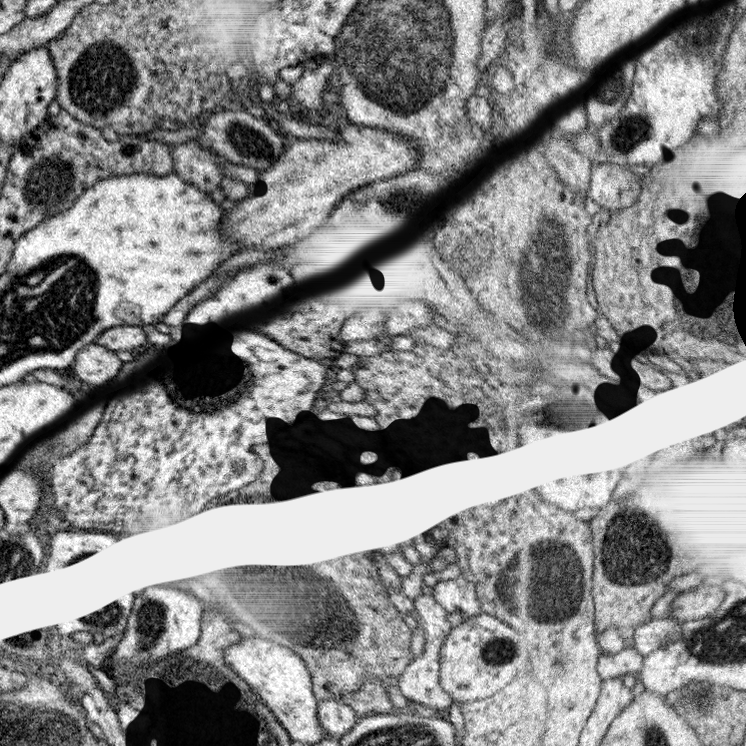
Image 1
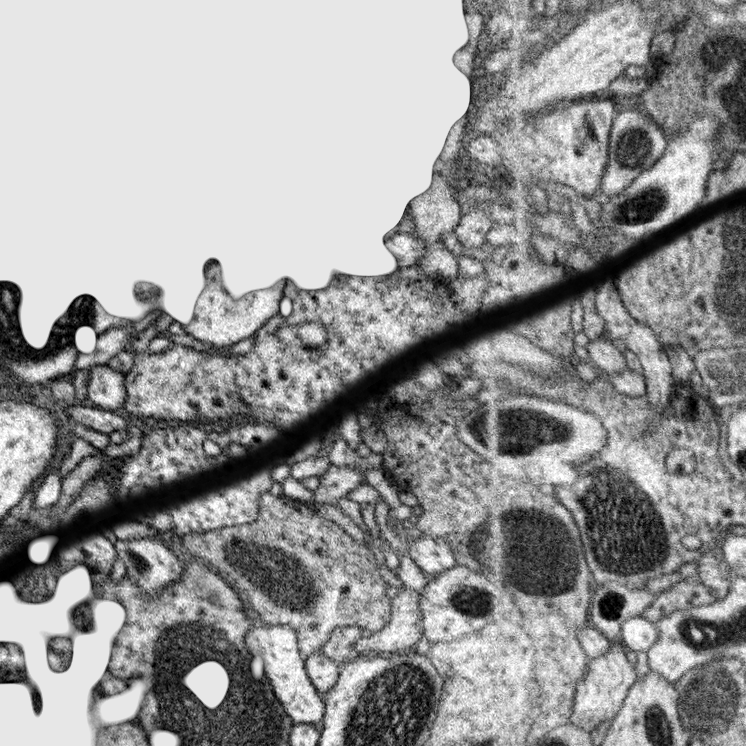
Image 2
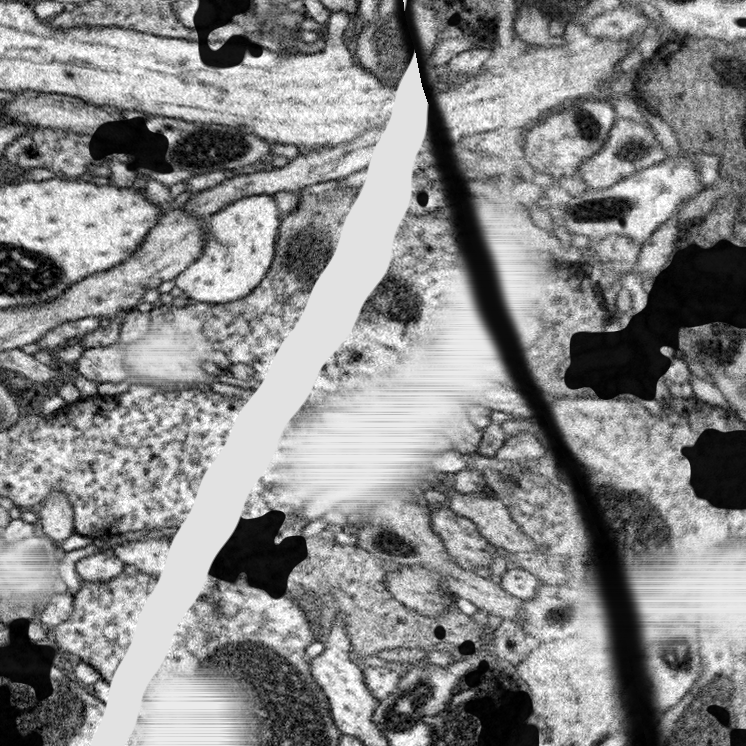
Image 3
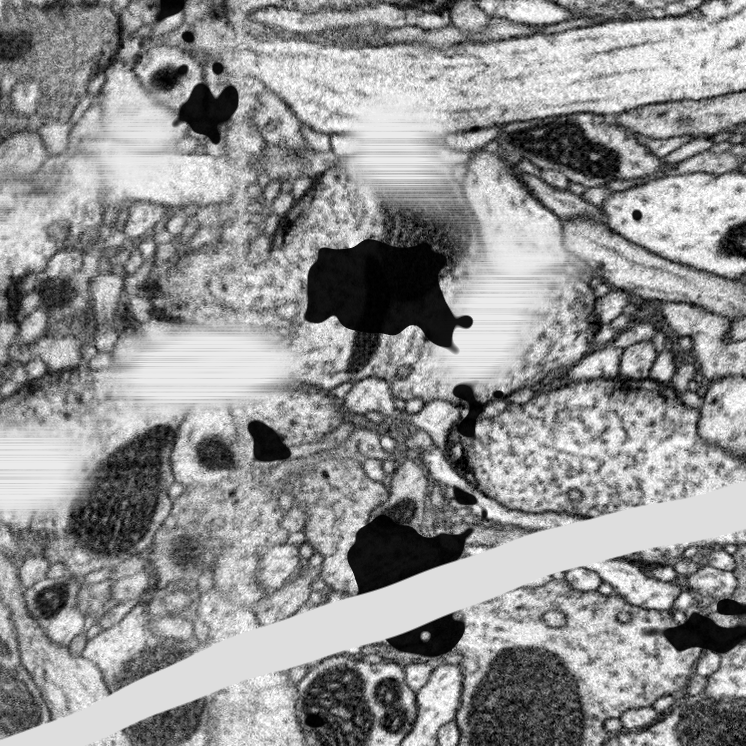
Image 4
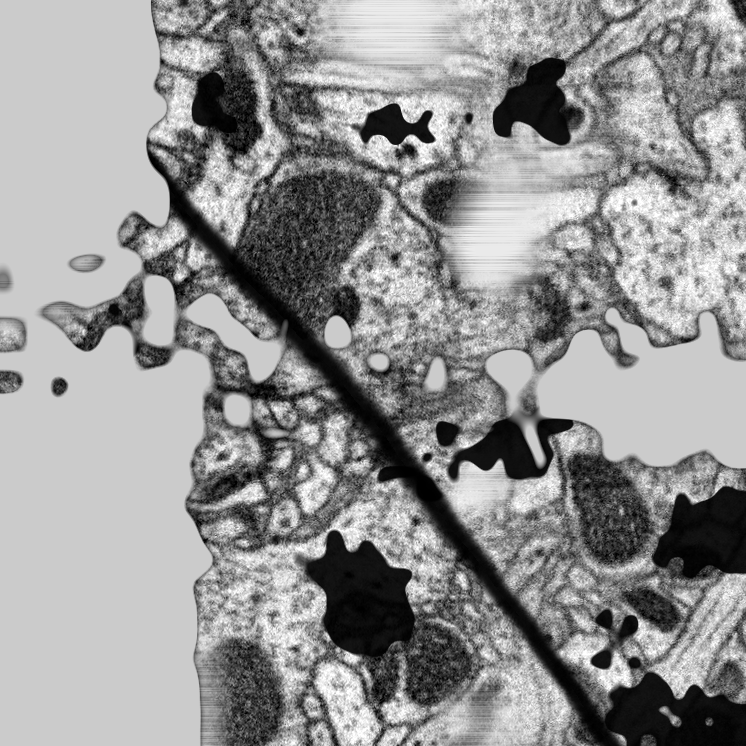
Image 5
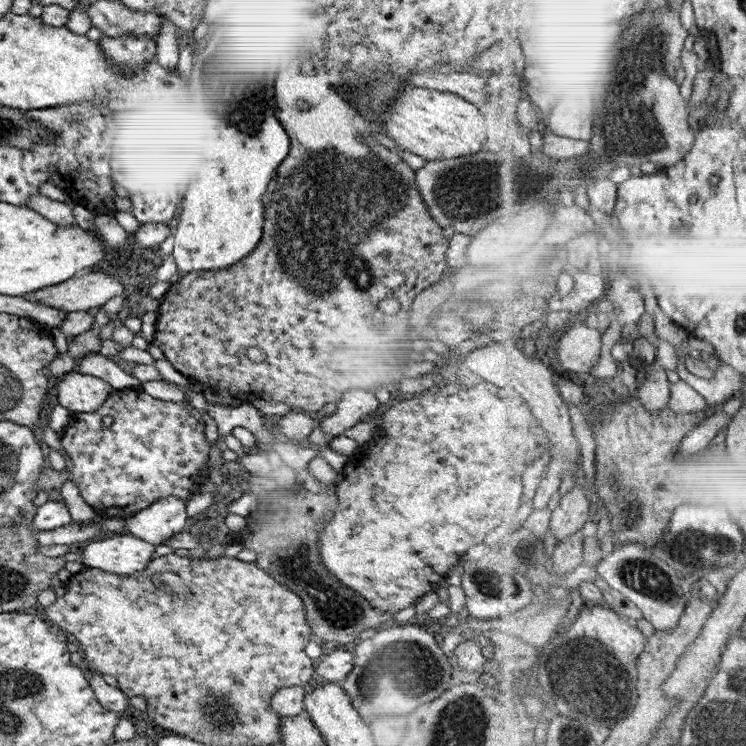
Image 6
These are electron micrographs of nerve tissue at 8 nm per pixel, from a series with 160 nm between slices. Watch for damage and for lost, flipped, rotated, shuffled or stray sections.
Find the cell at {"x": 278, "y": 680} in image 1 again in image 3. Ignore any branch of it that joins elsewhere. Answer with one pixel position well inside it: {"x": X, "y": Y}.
{"x": 351, "y": 706}

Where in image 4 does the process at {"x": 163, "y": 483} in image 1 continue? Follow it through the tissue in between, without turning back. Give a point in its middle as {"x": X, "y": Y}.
{"x": 632, "y": 451}

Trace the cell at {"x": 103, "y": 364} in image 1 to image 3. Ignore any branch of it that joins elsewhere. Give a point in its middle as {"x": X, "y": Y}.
{"x": 102, "y": 365}

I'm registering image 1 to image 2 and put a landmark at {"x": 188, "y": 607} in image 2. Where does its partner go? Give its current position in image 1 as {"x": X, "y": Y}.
{"x": 194, "y": 630}

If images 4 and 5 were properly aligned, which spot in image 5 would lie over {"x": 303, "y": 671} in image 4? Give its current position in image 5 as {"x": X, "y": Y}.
{"x": 470, "y": 634}

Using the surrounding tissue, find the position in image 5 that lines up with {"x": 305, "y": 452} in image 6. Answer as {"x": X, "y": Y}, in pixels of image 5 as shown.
{"x": 330, "y": 432}

